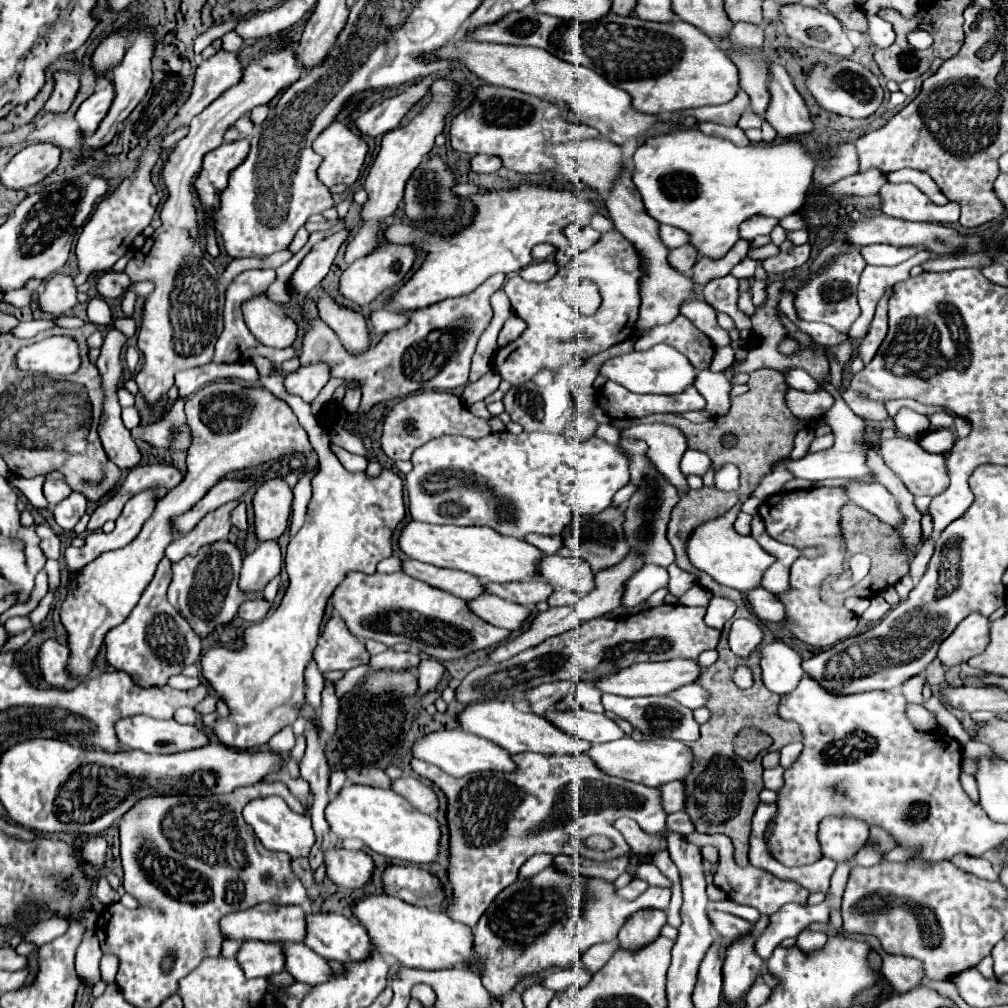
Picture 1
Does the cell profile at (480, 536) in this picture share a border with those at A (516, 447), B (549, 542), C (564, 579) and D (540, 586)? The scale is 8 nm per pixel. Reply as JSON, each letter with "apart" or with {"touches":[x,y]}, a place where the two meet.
{"A":{"touches":[469,525]},"B":{"touches":[534,546]},"C":{"touches":[537,566]},"D":{"touches":[512,581]}}

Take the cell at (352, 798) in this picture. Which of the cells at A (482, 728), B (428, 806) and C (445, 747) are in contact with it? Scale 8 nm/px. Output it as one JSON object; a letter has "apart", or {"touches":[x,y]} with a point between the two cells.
{"A":"apart","B":{"touches":[411,803]},"C":"apart"}

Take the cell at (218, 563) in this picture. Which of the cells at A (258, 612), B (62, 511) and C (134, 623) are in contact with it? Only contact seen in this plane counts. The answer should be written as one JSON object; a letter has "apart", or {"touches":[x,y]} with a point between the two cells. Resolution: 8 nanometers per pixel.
{"A":{"touches":[247,600]},"B":"apart","C":{"touches":[176,609]}}

